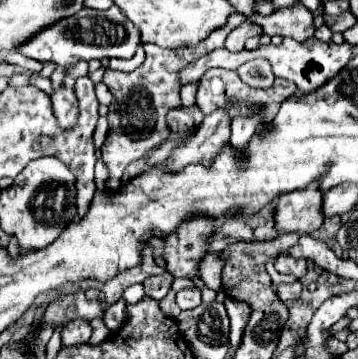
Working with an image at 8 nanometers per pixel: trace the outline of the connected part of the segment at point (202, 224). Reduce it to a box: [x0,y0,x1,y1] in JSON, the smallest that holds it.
[153,215,215,279]

